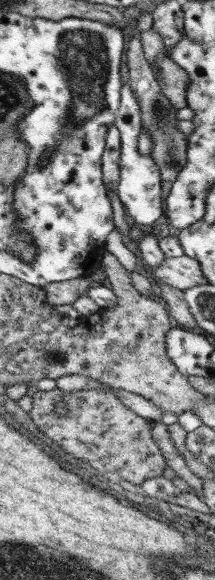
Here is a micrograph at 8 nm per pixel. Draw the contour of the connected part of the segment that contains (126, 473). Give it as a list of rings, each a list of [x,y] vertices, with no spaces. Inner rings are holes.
[[[109,387],[58,392],[56,388],[42,392],[31,390],[29,418],[38,432],[58,444],[66,453],[84,462],[100,462],[104,470],[118,474],[135,486],[143,480],[160,477],[167,467],[160,449],[150,437],[152,422],[134,414],[116,398]],[[62,400],[67,408],[66,416],[54,413],[54,404]]]

